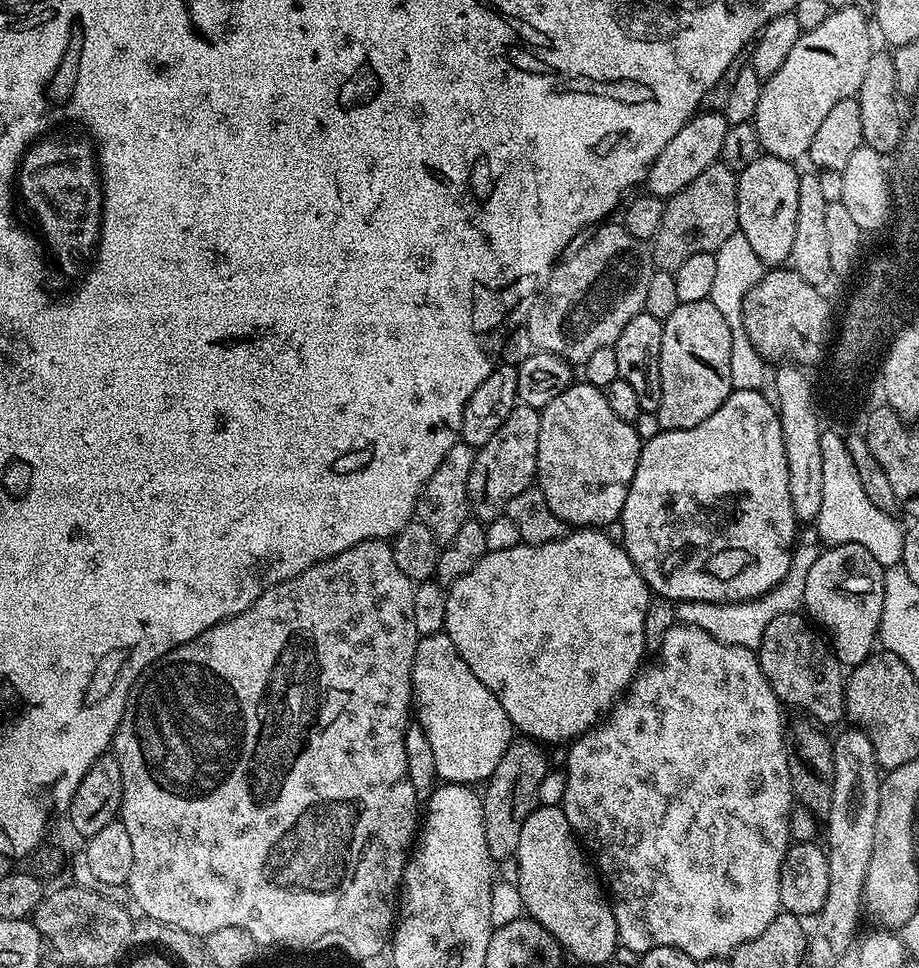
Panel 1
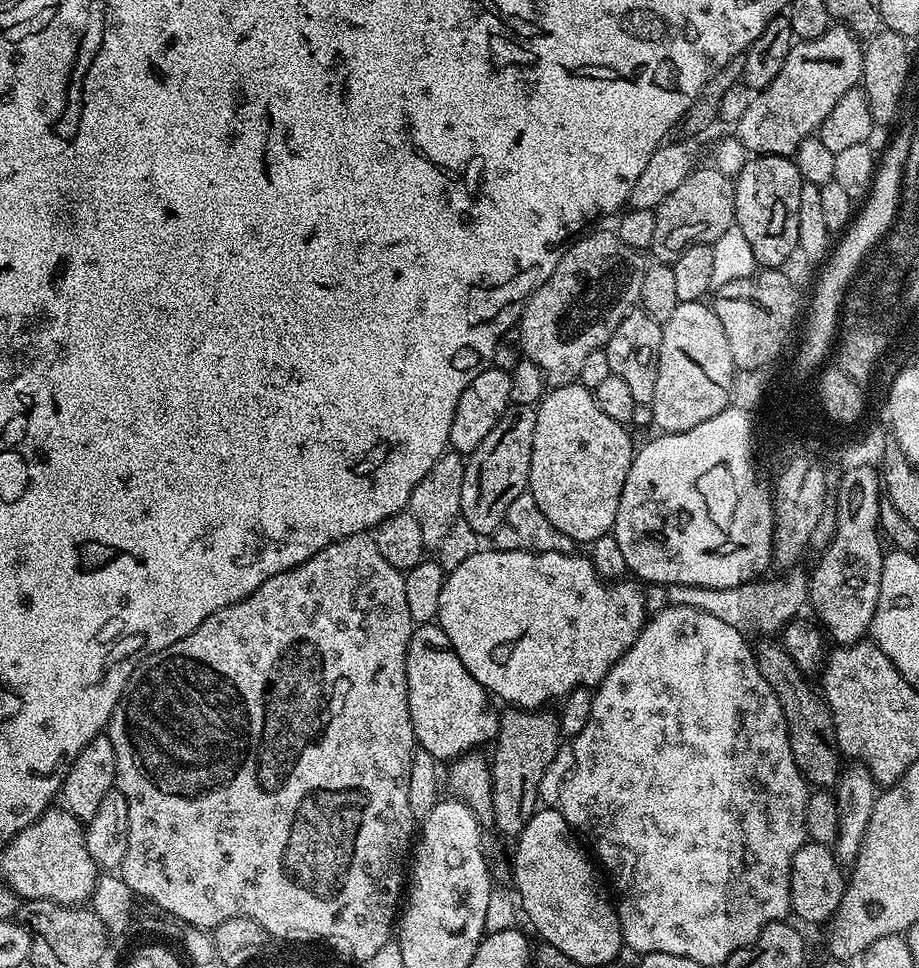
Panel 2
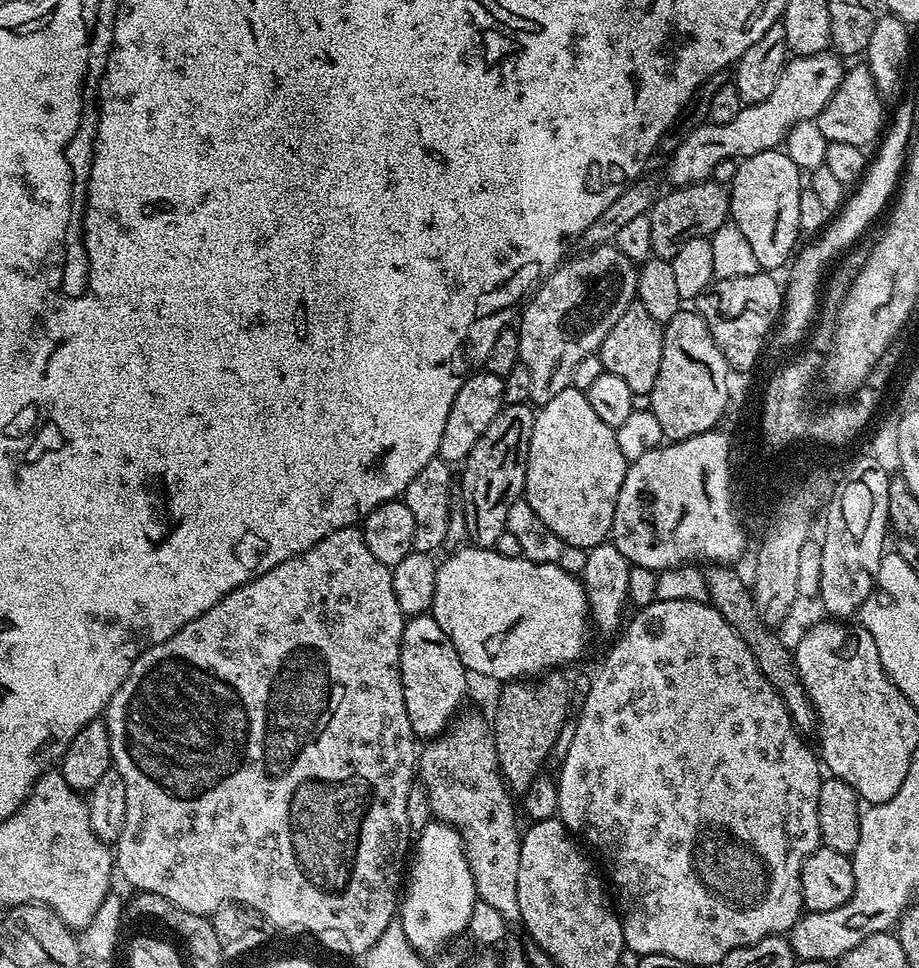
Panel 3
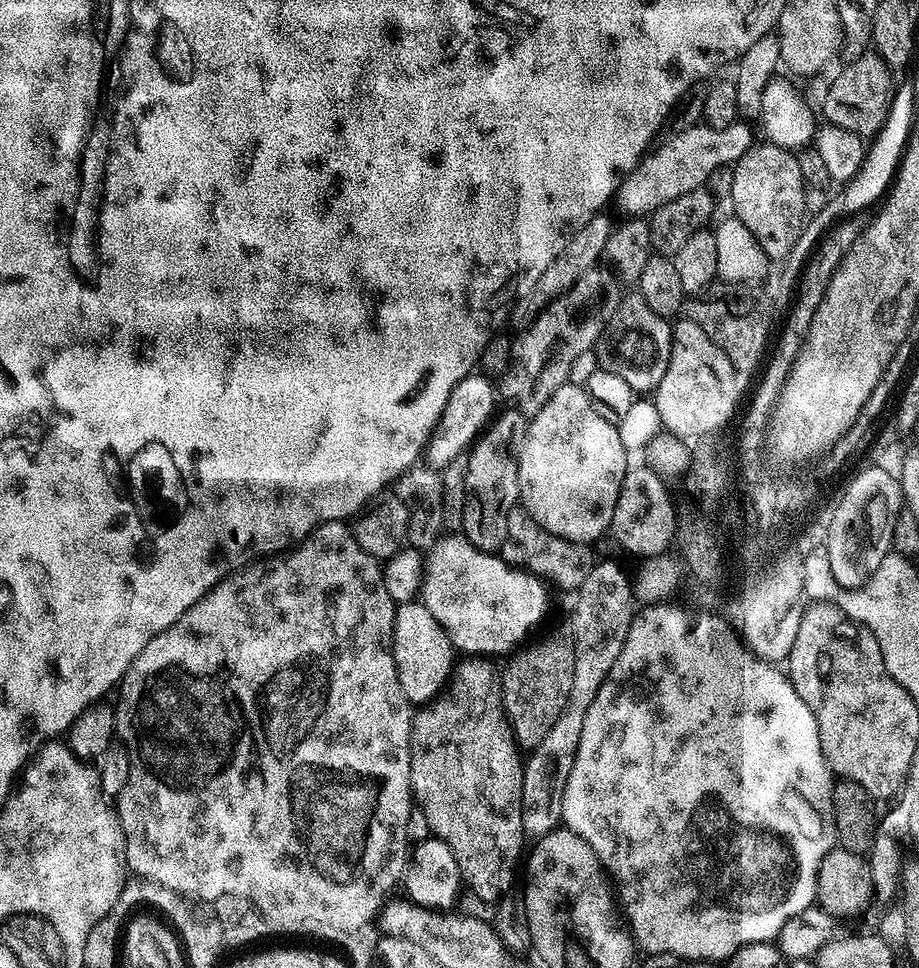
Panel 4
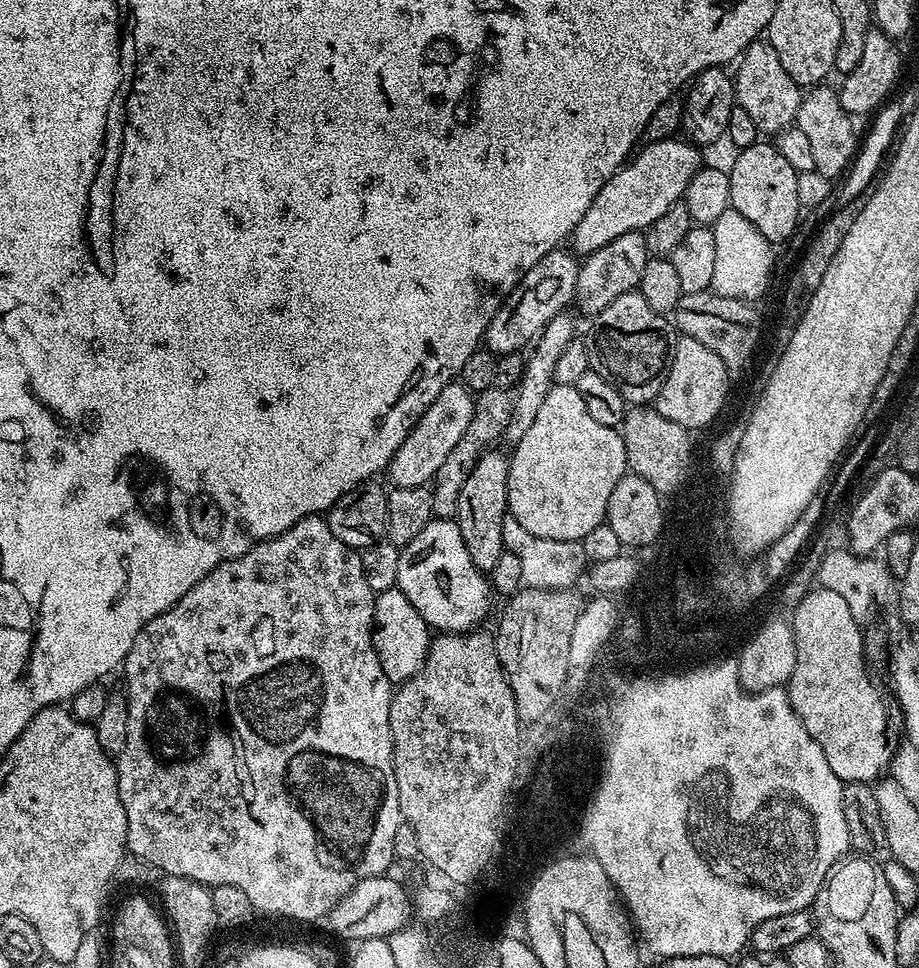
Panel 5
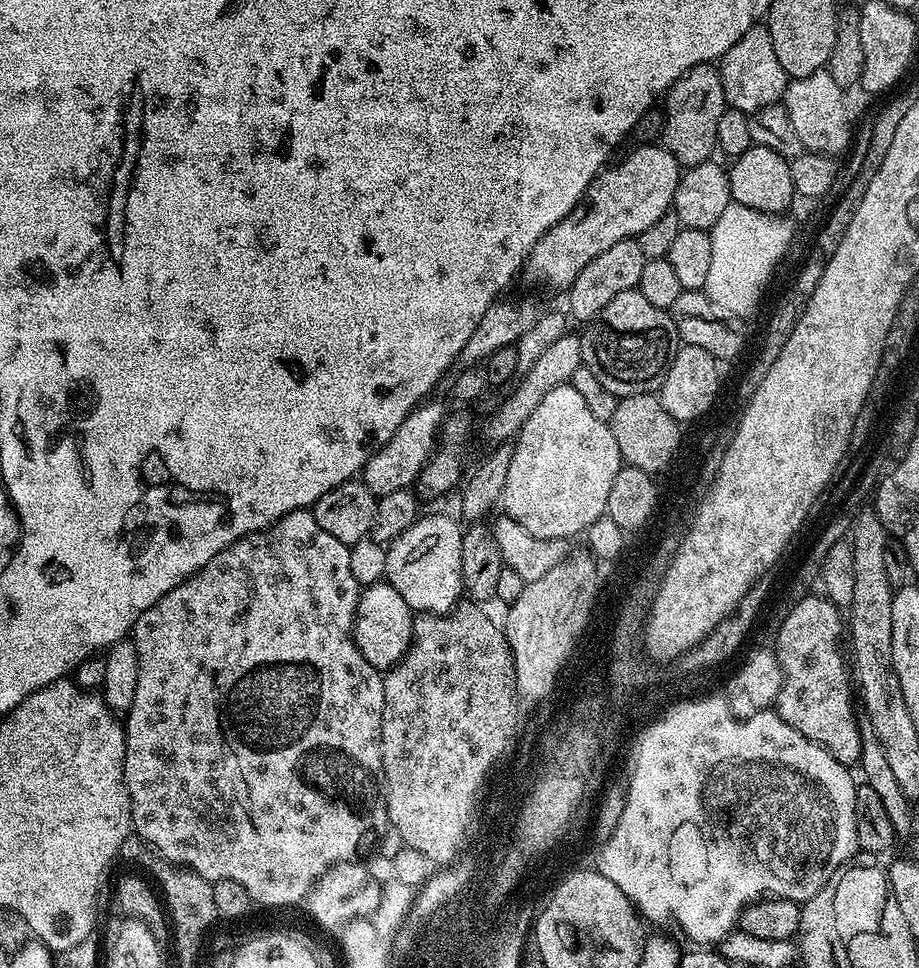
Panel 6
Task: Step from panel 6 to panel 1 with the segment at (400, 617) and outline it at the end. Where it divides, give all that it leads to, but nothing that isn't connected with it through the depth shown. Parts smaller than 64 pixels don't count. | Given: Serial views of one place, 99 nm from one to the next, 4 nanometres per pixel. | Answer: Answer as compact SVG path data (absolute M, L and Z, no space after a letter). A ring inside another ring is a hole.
M443 631L421 636L416 641L414 666L412 667L412 699L414 701L414 720L426 734L431 749L434 750L434 766L437 777L445 784L466 784L480 786L490 779L502 754L512 745L514 729L502 702L474 678L474 670L462 662L462 654L454 647L454 642Z

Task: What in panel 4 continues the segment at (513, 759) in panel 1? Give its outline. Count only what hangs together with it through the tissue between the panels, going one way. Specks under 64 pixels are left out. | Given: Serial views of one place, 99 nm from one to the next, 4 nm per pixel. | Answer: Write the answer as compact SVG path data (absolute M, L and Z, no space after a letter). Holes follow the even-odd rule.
M552 636L549 640L538 641L537 644L525 643L519 650L513 651L507 660L508 665L502 668L500 676L500 693L504 695L504 713L512 723L512 733L516 735L517 745L524 750L533 750L550 733L551 727L558 721L559 714L566 706L573 681L574 650L567 639L559 640L558 637Z

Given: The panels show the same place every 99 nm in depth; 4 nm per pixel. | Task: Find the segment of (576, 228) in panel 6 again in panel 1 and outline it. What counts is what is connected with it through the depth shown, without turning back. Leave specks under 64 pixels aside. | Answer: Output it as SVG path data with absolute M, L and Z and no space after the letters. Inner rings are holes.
M837 8L829 11L826 22L801 31L798 42L794 42L778 74L763 81L764 89L758 98L754 123L758 130L760 147L767 155L793 162L799 161L799 156L807 157L810 142L814 142L814 134L818 134L818 126L822 126L826 114L830 114L830 109L837 102L842 102L842 98L850 98L859 93L862 78L866 74L866 65L870 63L874 51L871 31L873 32L873 29L870 27L869 17L856 8Z

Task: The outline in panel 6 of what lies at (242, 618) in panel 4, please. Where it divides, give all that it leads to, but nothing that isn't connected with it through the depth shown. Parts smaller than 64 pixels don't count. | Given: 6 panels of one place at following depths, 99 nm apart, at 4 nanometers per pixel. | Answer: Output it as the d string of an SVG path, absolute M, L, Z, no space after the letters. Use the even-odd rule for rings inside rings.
M301 510L301 511L299 511L299 512L291 512L291 513L290 513L290 514L286 514L286 515L285 515L285 516L284 516L284 517L282 517L282 519L280 519L280 520L279 520L279 521L278 521L278 522L274 522L274 523L273 523L273 524L272 524L272 527L271 527L271 528L266 528L266 529L264 529L264 531L262 531L262 532L252 532L252 533L250 533L250 535L248 535L248 536L243 536L243 537L242 537L242 539L240 539L240 540L239 540L239 541L238 541L238 542L234 542L234 543L233 543L233 544L231 544L231 545L230 545L230 546L226 546L226 550L222 550L222 551L221 551L221 552L219 552L219 553L218 553L218 554L214 554L214 558L210 558L210 562L206 562L206 566L202 566L202 570L198 570L198 571L197 571L197 572L196 572L196 573L195 573L195 574L194 574L194 575L192 575L192 576L191 576L191 577L190 577L190 578L189 578L189 580L187 580L187 581L186 581L186 582L182 582L182 583L181 583L181 584L179 584L179 585L178 585L178 586L174 586L174 590L170 590L170 594L166 594L166 595L165 595L165 596L163 596L163 597L162 597L162 598L158 598L158 602L154 602L154 606L150 606L150 610L146 610L146 611L145 611L145 612L143 612L143 614L142 614L142 615L140 615L140 617L139 617L139 618L138 618L138 619L136 619L136 625L134 625L134 627L133 627L133 628L132 628L132 631L131 631L131 633L130 633L130 639L131 639L131 642L132 642L132 644L133 644L133 645L134 645L134 647L135 647L135 648L136 648L136 653L137 653L137 654L139 654L139 656L140 656L140 657L139 657L139 658L138 658L138 690L134 690L134 706L133 706L133 707L132 707L132 708L131 708L131 709L130 709L130 710L129 710L129 711L128 711L128 712L127 712L127 713L126 713L126 731L125 731L125 733L124 733L124 741L125 741L125 742L126 742L126 754L125 754L125 755L124 755L124 781L125 781L125 782L126 782L126 786L127 786L127 787L128 787L128 797L130 797L130 799L131 799L131 800L132 800L132 826L133 826L133 829L134 829L134 832L135 832L135 835L138 835L138 836L140 836L140 837L141 837L141 839L143 839L143 840L144 840L144 841L145 841L145 843L147 843L147 844L149 844L149 845L151 845L151 846L152 846L152 848L154 848L154 849L155 849L155 850L156 850L156 851L157 851L157 852L159 852L159 853L160 853L160 855L161 855L161 856L163 856L163 857L164 857L164 859L165 859L165 860L171 860L171 861L172 861L172 863L174 863L174 864L178 864L178 865L181 865L181 866L183 866L183 867L185 867L185 868L190 868L190 869L192 869L192 871L194 871L194 872L196 872L196 873L198 873L198 874L199 874L199 876L205 876L205 878L207 878L207 880L208 880L208 881L211 881L211 882L215 882L215 881L218 881L218 880L229 880L229 881L230 881L230 882L238 882L238 886L247 886L247 887L248 887L248 889L251 889L251 892L252 892L252 895L254 895L254 896L255 896L255 897L259 897L259 899L260 899L260 900L264 900L264 901L268 901L268 903L284 903L284 902L285 902L285 901L289 901L289 900L297 900L297 897L300 897L300 896L301 896L301 893L303 893L303 892L305 892L305 890L306 890L306 888L311 888L311 889L312 889L312 888L313 888L313 886L314 886L314 885L315 885L315 884L316 884L316 883L317 883L317 881L318 881L318 880L320 880L320 878L321 878L321 876L322 876L322 874L324 874L324 873L326 873L326 872L328 872L328 871L329 871L329 869L331 869L331 868L332 868L332 867L333 867L333 866L334 866L334 865L336 865L336 864L346 864L346 863L351 863L351 862L352 862L352 861L355 861L355 860L356 860L356 859L357 859L357 858L358 858L358 857L359 857L359 856L357 856L357 854L358 854L358 850L359 850L359 848L360 848L360 847L362 847L362 846L363 846L363 845L364 845L364 846L368 846L368 845L370 845L370 844L371 844L371 842L372 842L372 841L373 841L373 842L372 842L372 845L373 845L373 843L375 843L375 842L376 842L376 841L379 841L379 840L380 840L380 838L381 838L381 836L382 836L382 835L383 835L383 833L385 833L385 831L386 831L386 830L387 830L387 828L389 828L389 826L390 826L390 825L389 825L389 823L388 823L388 808L387 808L387 807L386 807L386 806L385 806L385 796L384 796L384 785L383 785L383 781L384 781L384 767L383 767L383 766L382 766L382 756L381 756L381 726L382 726L382 710L383 710L383 709L384 709L384 678L383 678L383 675L382 675L382 673L380 673L380 671L379 671L379 670L377 670L377 668L375 668L375 667L374 667L374 666L370 666L370 662L366 662L366 658L362 658L362 654L361 654L361 653L360 653L360 651L359 651L359 650L358 650L358 646L357 646L357 645L356 645L356 643L355 643L355 642L354 642L354 638L353 638L353 637L352 637L352 623L353 623L353 622L354 622L354 618L355 618L355 617L356 617L356 607L357 607L357 606L358 606L358 602L359 602L359 601L360 601L360 593L361 593L361 591L362 591L362 587L361 587L361 585L360 585L360 584L359 584L359 583L358 583L358 582L357 582L357 581L356 581L356 580L355 580L355 578L354 578L354 575L353 575L353 571L352 571L352 569L351 569L351 566L350 566L350 558L351 558L351 547L349 547L349 545L347 545L347 544L343 544L343 543L342 543L342 542L338 542L338 538L334 538L334 534L330 534L330 533L328 533L328 532L327 532L327 530L322 530L322 526L318 526L318 522L314 522L314 518L313 518L313 517L312 517L312 514L311 514L311 511L308 511L308 510ZM217 730L222 730L222 732L224 732L224 736L226 736L226 738L228 738L228 742L230 742L230 746L232 746L232 750L234 750L234 752L236 752L236 758L238 758L238 764L240 764L240 768L242 768L242 772L244 772L244 776L258 776L258 782L260 782L260 796L258 796L258 798L256 798L256 796L252 796L252 794L250 794L250 800L268 800L268 814L260 814L260 812L258 812L258 814L251 814L251 813L250 813L250 809L251 809L251 808L254 808L254 810L256 810L256 804L254 804L254 806L252 806L252 804L250 804L250 802L246 802L246 804L244 804L244 806L240 806L240 804L236 804L236 802L234 802L234 804L232 804L232 802L222 802L222 800L224 800L224 796L220 796L220 792L218 792L218 804L220 804L220 808L218 808L218 810L216 810L216 788L224 788L224 784L220 784L220 772L218 772L218 744L216 744L216 742L218 742L218 738L216 738L216 736L217 736Z

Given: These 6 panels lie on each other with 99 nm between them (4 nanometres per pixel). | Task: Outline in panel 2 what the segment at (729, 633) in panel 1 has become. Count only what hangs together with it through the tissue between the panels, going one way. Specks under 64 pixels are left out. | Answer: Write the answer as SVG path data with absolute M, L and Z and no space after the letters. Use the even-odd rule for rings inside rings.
M794 566L790 568L782 578L776 578L774 580L764 580L768 578L762 578L755 581L748 581L744 584L739 584L736 587L730 588L710 588L710 587L696 587L689 584L672 584L667 587L668 598L666 598L668 604L690 606L691 608L703 609L708 614L714 615L716 618L721 618L722 622L727 622L730 626L735 628L746 630L750 626L758 630L764 631L764 634L770 634L770 631L779 631L785 624L789 623L792 619L795 619L799 612L798 610L807 602L810 598L810 578L801 569L800 566Z

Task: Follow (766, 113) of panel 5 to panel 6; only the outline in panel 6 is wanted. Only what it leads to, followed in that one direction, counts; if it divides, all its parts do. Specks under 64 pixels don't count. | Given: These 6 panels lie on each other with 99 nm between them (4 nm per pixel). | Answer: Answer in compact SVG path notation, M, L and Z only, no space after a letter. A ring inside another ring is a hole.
M757 26L746 30L746 34L742 34L742 38L738 38L738 42L734 42L734 46L730 46L730 50L720 57L718 67L727 107L751 114L783 101L790 78L782 70L778 54L774 54L774 42L767 27Z

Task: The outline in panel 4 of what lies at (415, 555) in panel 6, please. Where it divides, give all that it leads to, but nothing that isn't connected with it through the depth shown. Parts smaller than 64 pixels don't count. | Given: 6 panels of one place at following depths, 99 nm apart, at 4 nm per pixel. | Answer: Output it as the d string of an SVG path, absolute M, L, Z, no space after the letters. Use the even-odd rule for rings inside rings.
M444 534L440 539L427 549L426 555L423 557L423 576L421 578L420 591L418 593L419 599L426 606L426 610L430 610L430 614L434 614L434 618L438 618L438 626L442 626L442 630L446 630L446 634L450 638L453 649L460 654L469 654L474 658L497 658L503 657L505 654L511 653L517 646L523 645L528 631L539 622L543 616L544 611L548 608L548 596L544 593L545 585L542 583L540 577L533 576L527 570L517 570L509 567L508 564L502 562L499 555L483 552L478 550L474 545L465 538L462 534Z

